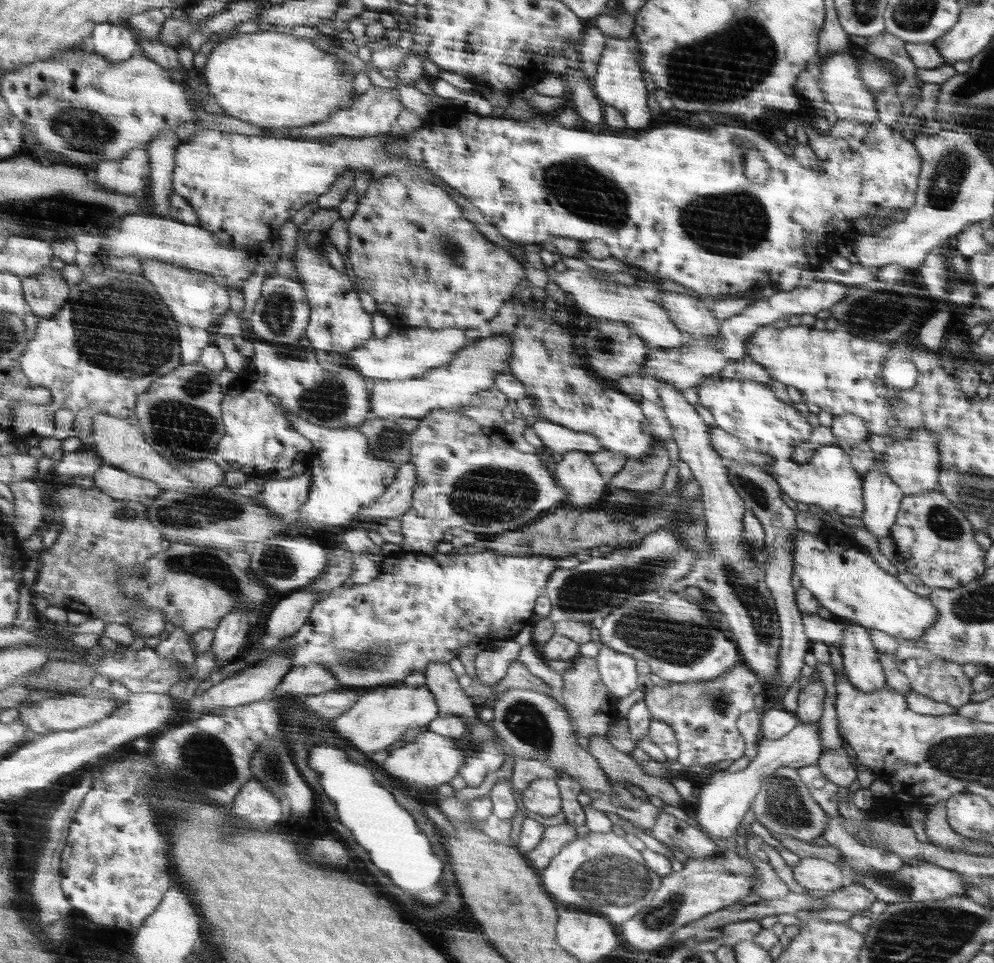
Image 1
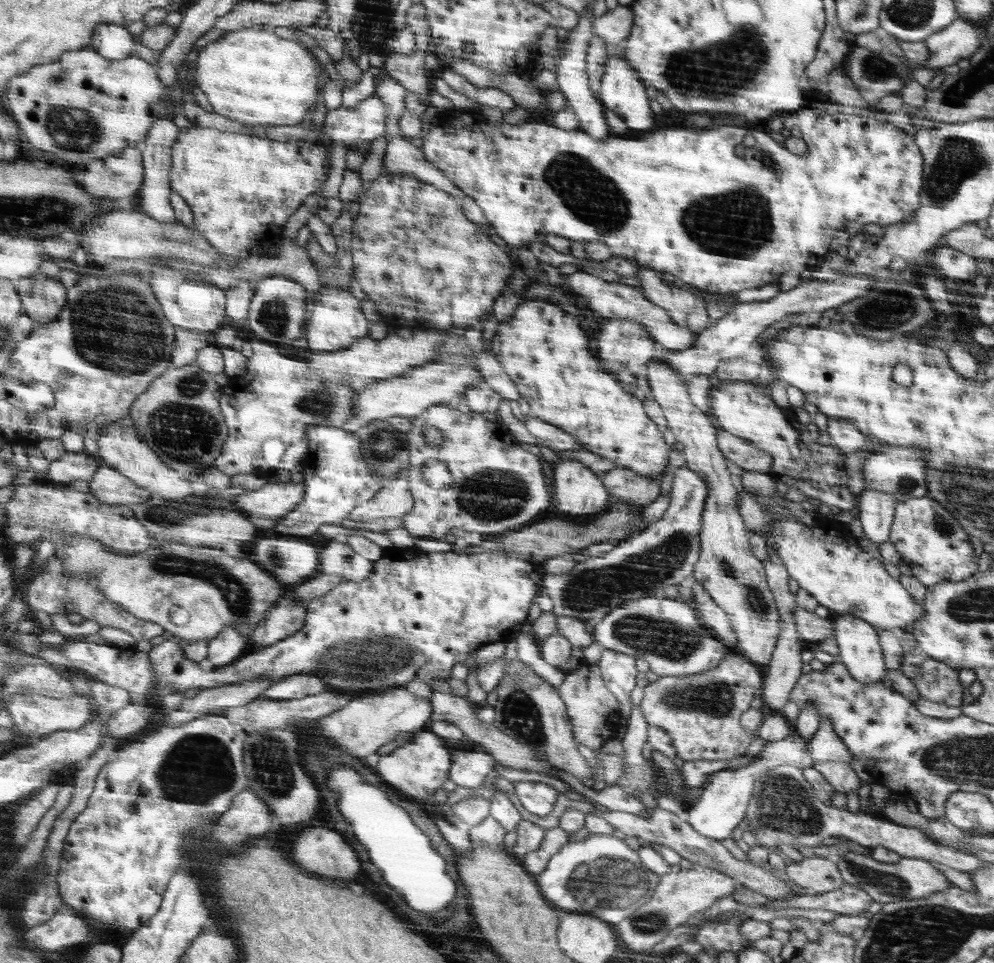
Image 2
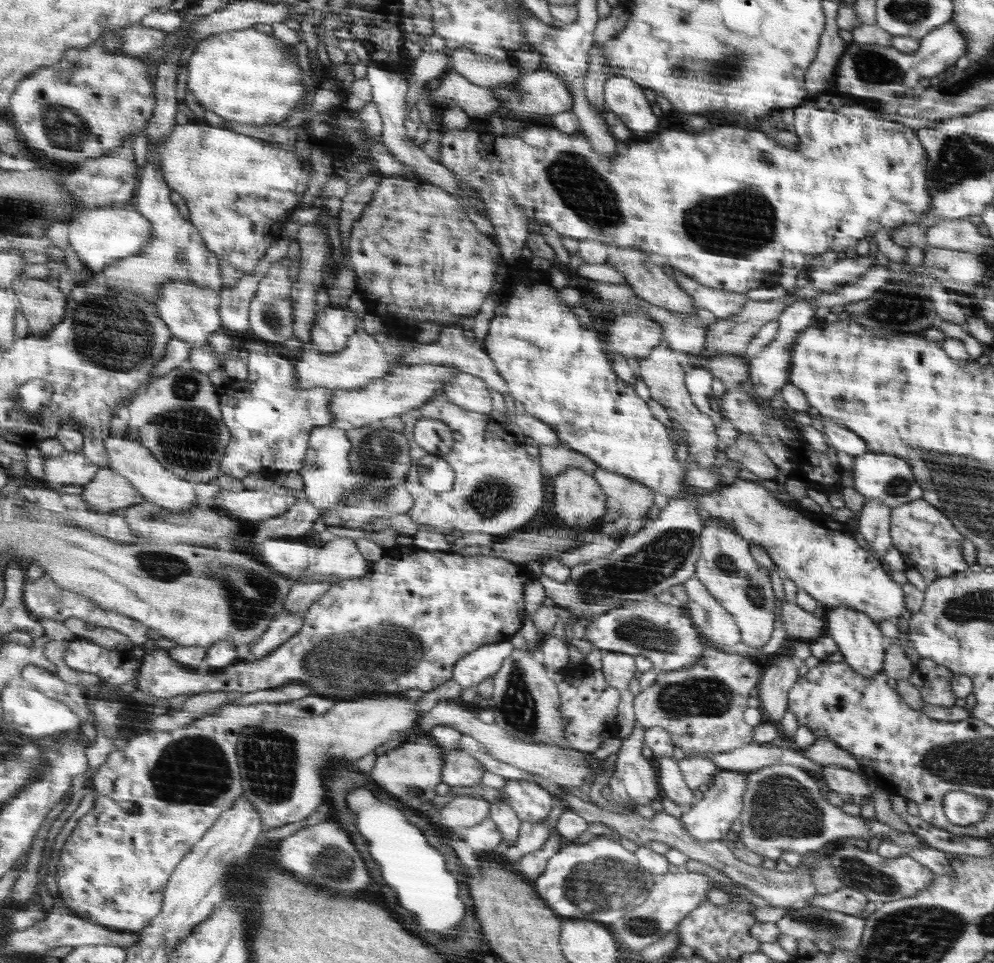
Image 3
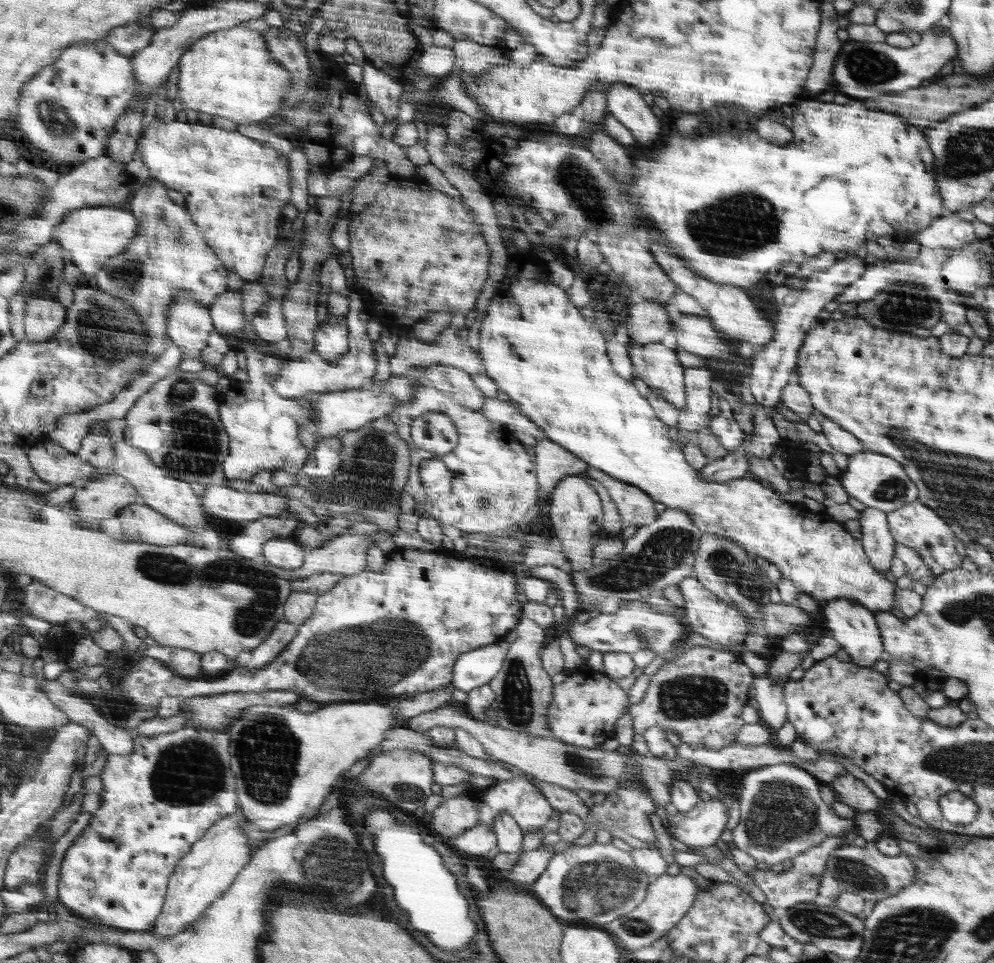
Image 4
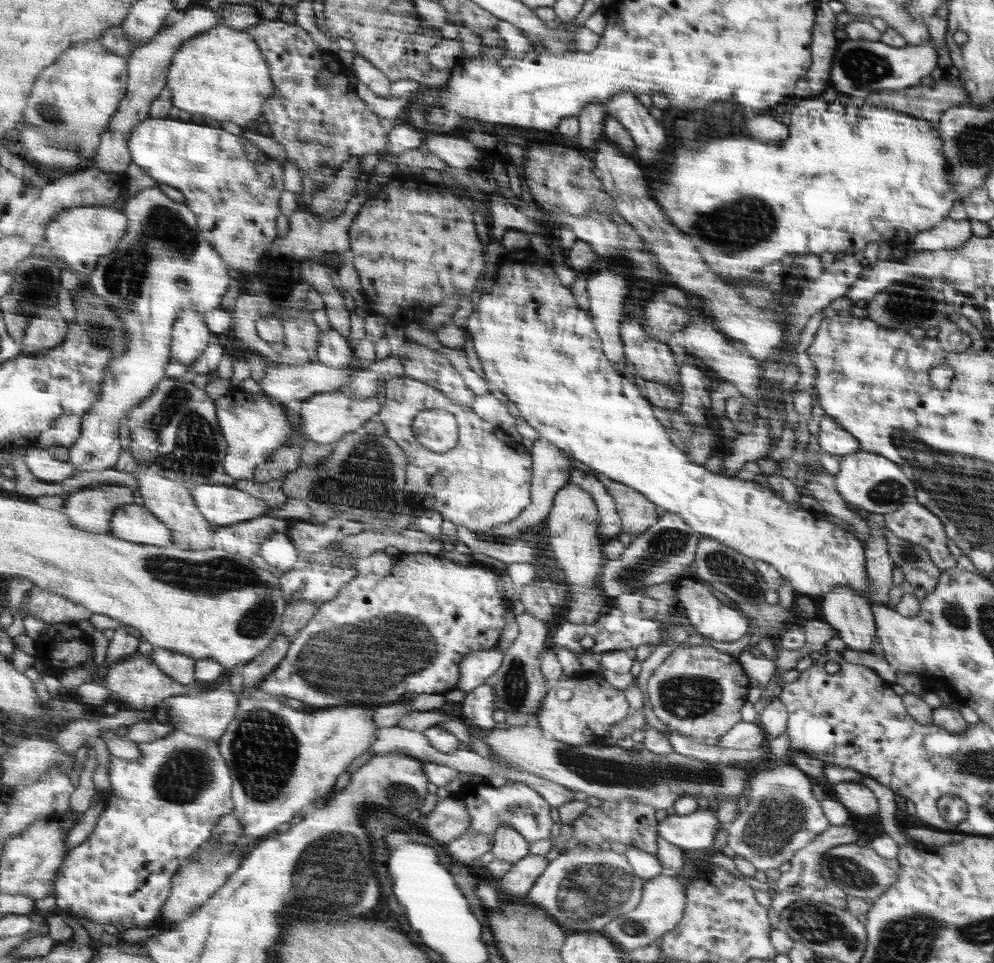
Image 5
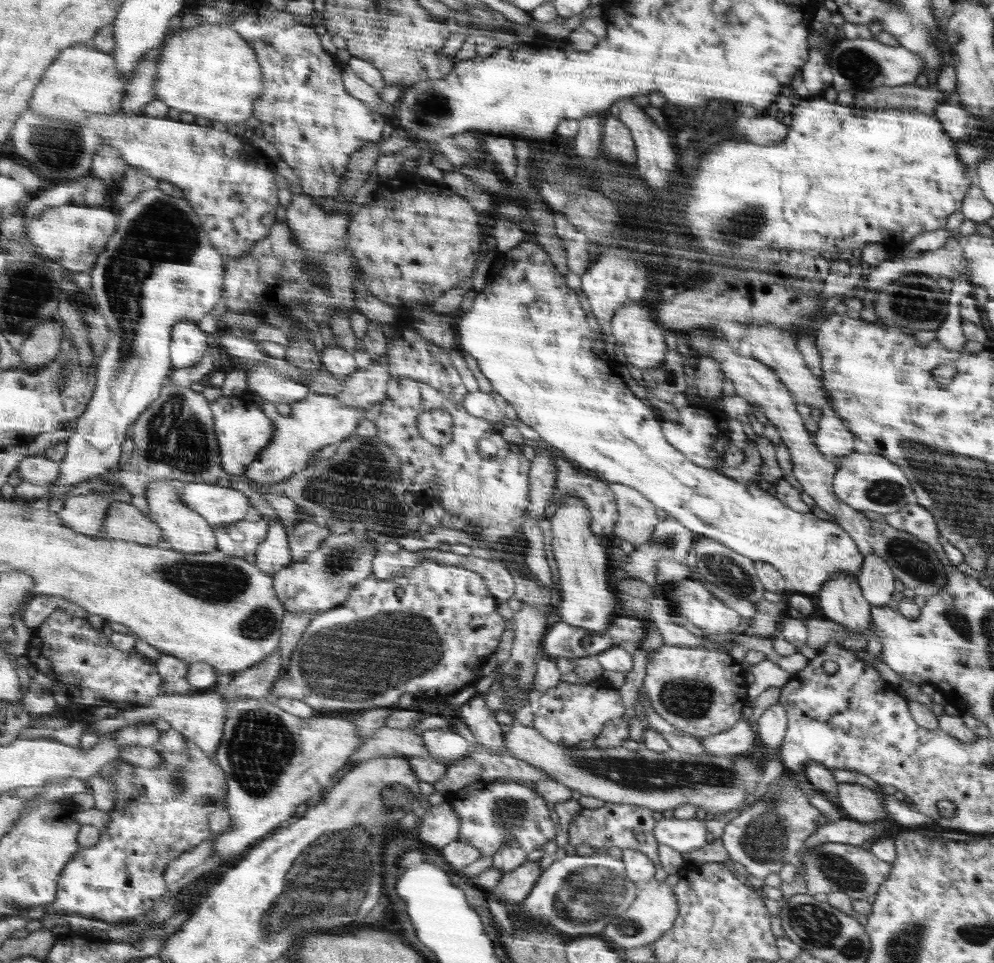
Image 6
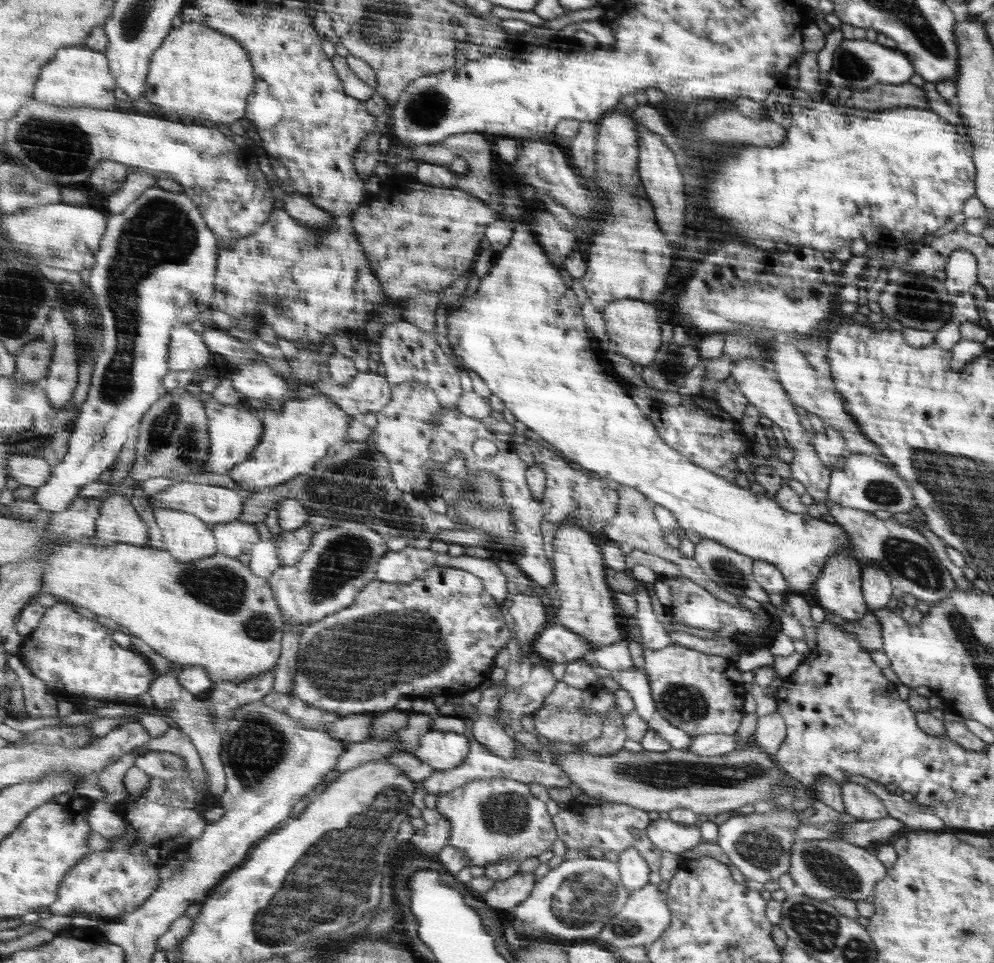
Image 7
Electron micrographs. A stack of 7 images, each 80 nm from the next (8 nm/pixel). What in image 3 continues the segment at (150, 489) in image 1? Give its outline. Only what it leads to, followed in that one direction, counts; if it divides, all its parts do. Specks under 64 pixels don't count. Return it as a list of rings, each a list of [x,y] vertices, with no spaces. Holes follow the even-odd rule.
[[[109,467],[101,468],[94,481],[84,486],[82,496],[87,500],[88,506],[98,514],[112,514],[148,500],[126,476]]]

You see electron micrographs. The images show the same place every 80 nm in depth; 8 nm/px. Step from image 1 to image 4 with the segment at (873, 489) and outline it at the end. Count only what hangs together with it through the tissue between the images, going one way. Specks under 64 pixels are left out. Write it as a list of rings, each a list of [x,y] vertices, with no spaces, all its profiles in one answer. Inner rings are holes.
[[[866,509],[861,512],[859,521],[863,533],[860,541],[865,543],[869,561],[878,572],[881,572],[880,574],[888,574],[887,570],[891,567],[892,559],[896,554],[896,542],[889,532],[886,513]]]

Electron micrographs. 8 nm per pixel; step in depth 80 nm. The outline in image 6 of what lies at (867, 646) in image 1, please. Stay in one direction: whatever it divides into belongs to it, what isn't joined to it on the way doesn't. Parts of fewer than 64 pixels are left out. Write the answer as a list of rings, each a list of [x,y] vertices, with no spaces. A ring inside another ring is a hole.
[[[834,575],[818,593],[820,610],[825,618],[845,626],[850,636],[866,633],[872,625],[872,606],[865,599],[861,584],[854,575]]]

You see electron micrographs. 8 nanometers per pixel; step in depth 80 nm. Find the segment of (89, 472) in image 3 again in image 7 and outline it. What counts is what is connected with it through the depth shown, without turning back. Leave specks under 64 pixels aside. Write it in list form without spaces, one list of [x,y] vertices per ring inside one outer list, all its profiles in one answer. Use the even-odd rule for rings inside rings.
[[[40,455],[10,456],[9,479],[15,479],[22,485],[39,490],[46,486],[54,475],[54,466],[48,464],[48,460]]]

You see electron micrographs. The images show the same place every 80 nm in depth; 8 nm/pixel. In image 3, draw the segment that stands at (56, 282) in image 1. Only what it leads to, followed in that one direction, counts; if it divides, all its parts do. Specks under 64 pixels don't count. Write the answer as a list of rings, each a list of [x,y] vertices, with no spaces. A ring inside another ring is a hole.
[[[46,279],[18,280],[12,289],[28,317],[32,335],[44,336],[65,320],[69,299],[56,282]]]

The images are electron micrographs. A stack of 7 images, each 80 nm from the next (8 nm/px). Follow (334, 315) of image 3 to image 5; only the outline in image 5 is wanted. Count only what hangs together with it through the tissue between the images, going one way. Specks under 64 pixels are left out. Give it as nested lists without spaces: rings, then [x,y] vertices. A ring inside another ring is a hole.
[[[337,330],[321,331],[317,346],[317,358],[326,366],[345,369],[354,359],[353,348],[345,336]]]

